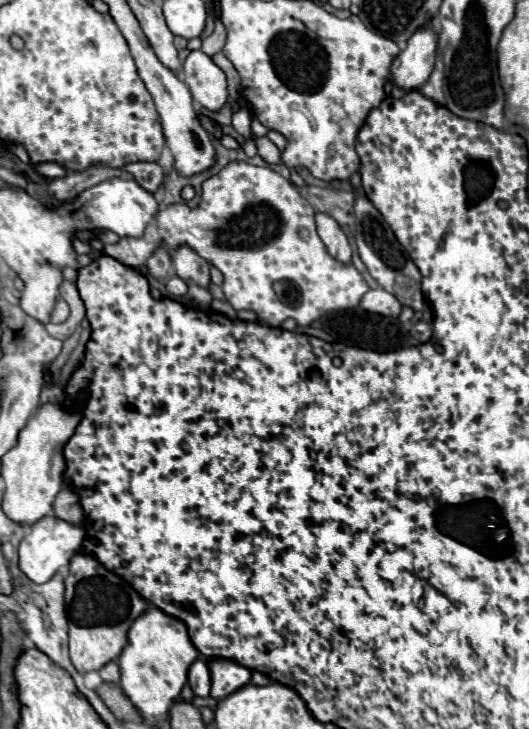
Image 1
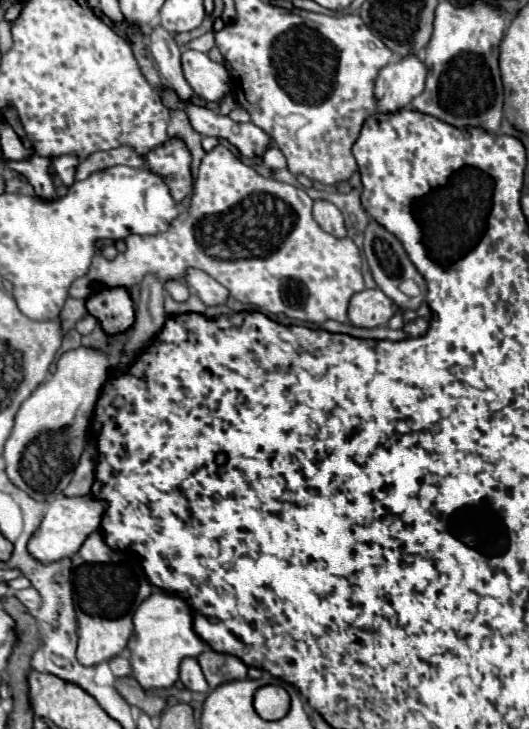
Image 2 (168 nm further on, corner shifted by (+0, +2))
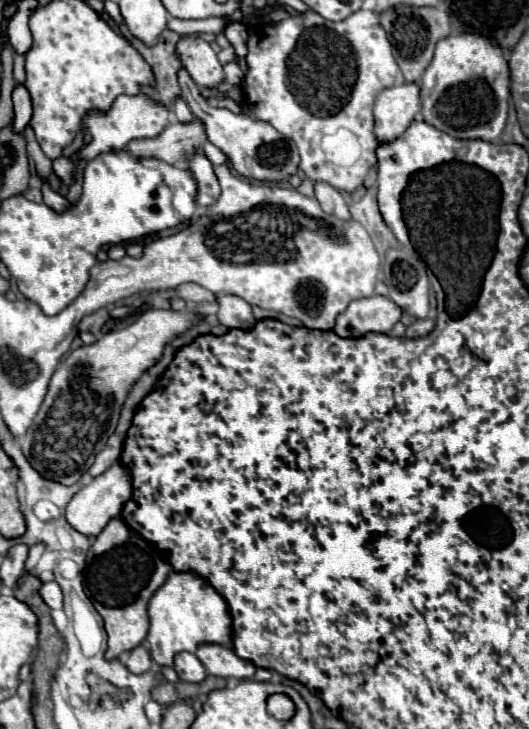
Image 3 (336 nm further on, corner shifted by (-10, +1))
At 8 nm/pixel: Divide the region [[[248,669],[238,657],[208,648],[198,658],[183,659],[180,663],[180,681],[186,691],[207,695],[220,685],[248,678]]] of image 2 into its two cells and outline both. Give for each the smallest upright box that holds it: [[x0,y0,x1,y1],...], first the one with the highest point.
[[197,648,248,690],[180,657,211,695]]

